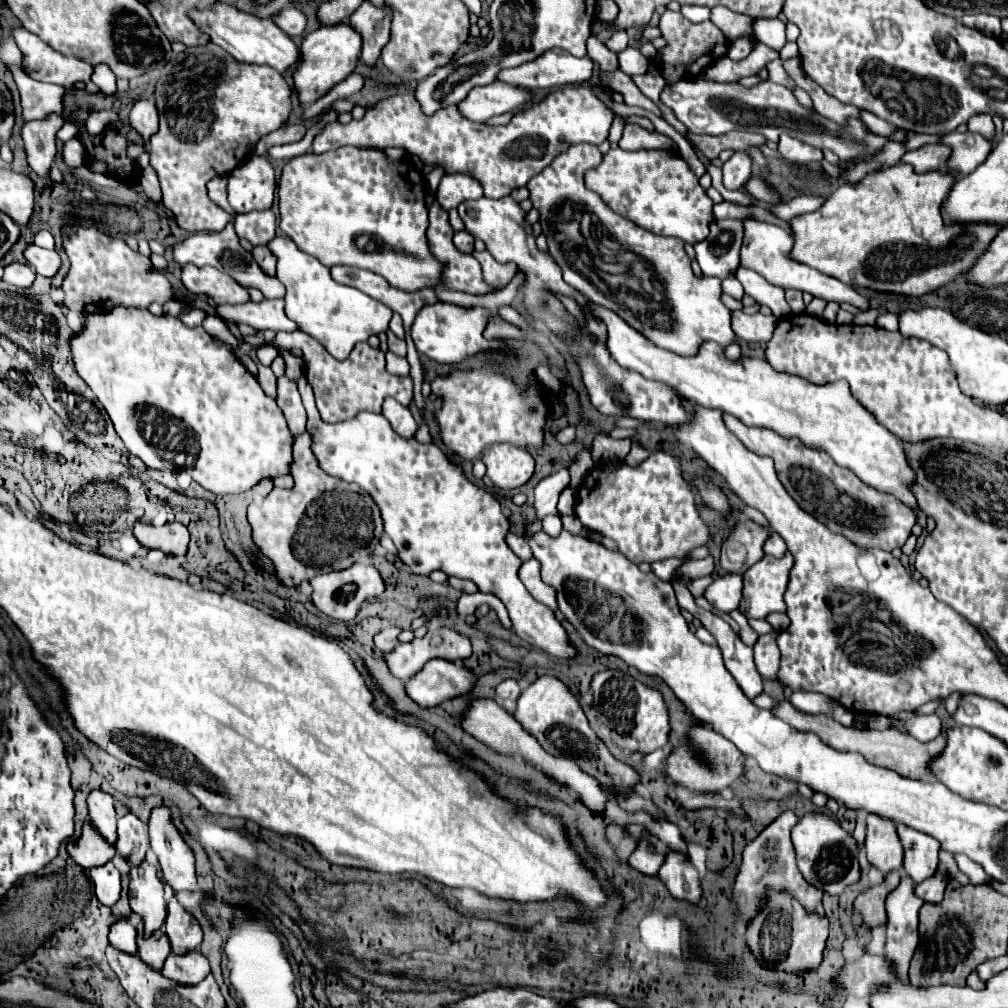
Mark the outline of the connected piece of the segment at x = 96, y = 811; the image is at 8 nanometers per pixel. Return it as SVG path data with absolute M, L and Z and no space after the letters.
M92 791L86 803L88 803L86 823L92 825L112 845L116 841L116 811L112 795L104 791Z

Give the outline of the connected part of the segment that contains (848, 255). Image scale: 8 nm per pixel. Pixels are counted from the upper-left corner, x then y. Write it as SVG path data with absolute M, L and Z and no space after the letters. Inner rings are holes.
M898 163L878 173L870 173L858 185L842 185L818 211L804 213L790 219L794 247L790 257L824 275L836 277L850 287L872 289L876 293L894 293L906 297L920 297L954 281L970 269L970 265L984 253L996 237L994 225L944 225L940 205L946 199L954 179L944 171L914 173L910 165Z

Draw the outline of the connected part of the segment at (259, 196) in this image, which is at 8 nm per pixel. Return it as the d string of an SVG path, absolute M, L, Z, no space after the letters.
M264 155L246 157L228 177L228 201L238 213L270 209L274 189L274 167Z

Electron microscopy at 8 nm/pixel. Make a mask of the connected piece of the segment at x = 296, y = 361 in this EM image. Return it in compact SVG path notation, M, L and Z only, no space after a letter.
M276 347L276 349L284 357L284 361L286 361L286 377L292 379L292 381L296 381L298 377L302 377L304 375L304 363L300 361L300 357L292 355L290 351L286 351L282 347Z

